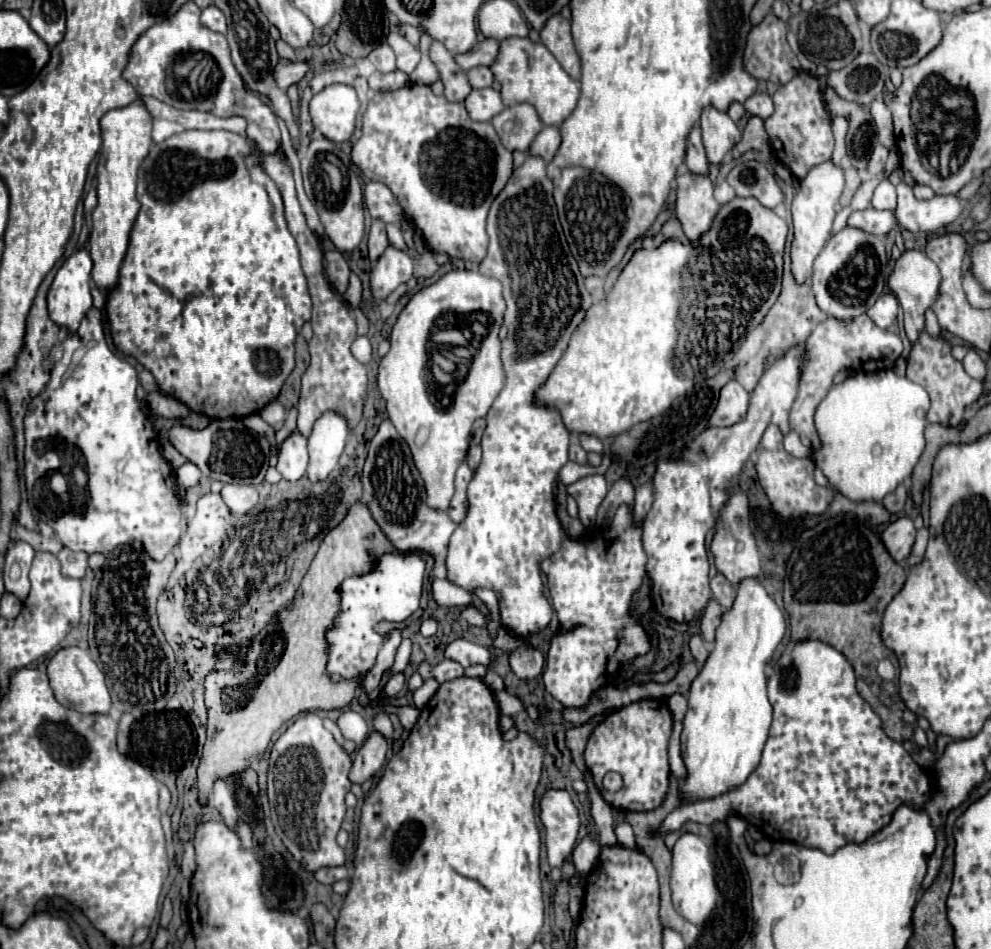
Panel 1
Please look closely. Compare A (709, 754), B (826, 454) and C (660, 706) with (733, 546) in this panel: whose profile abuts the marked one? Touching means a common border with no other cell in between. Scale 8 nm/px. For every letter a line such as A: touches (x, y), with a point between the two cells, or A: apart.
A: touches (747, 577)
B: apart
C: apart

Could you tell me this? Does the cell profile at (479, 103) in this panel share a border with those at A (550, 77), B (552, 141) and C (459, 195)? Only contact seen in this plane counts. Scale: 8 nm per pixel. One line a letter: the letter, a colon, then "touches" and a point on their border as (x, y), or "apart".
A: touches (500, 97)
B: apart
C: touches (471, 117)

